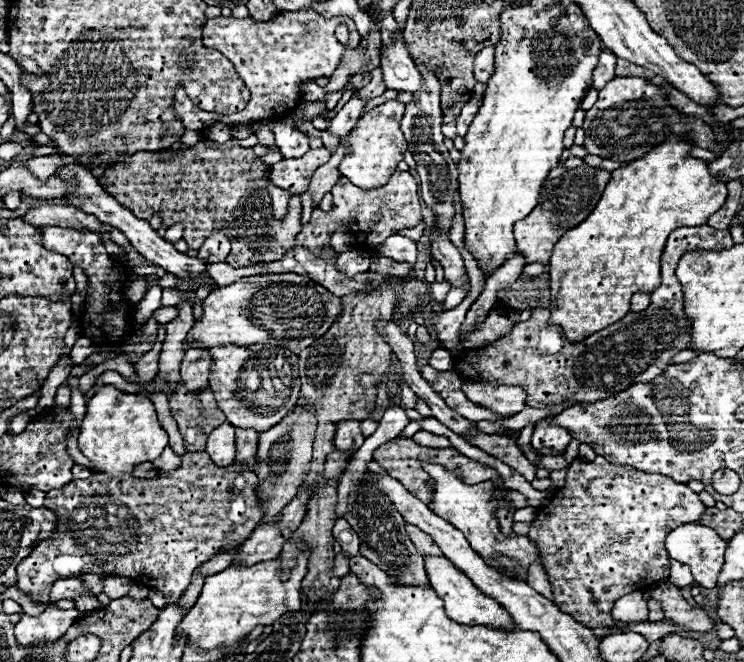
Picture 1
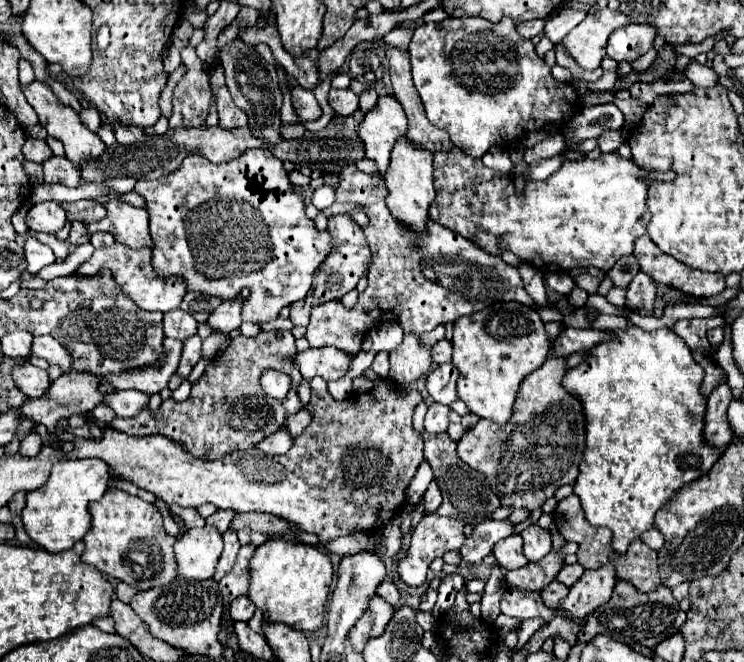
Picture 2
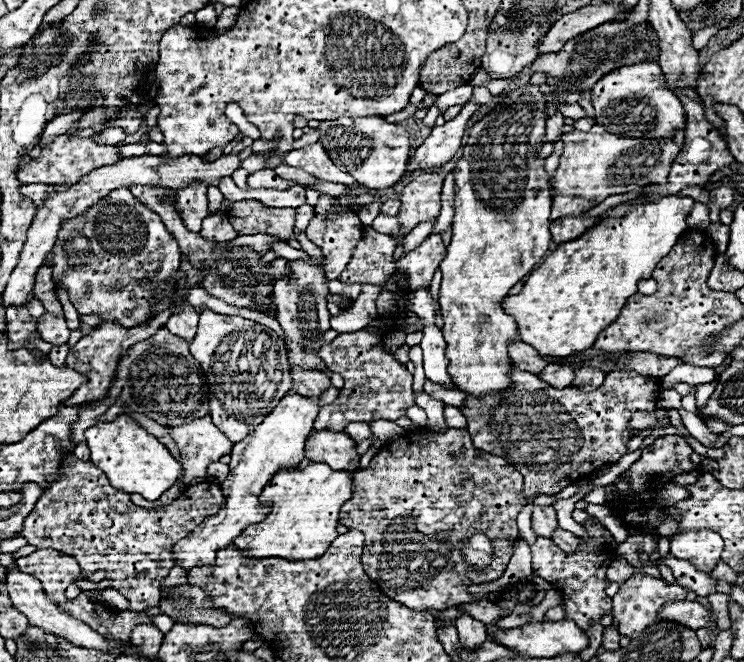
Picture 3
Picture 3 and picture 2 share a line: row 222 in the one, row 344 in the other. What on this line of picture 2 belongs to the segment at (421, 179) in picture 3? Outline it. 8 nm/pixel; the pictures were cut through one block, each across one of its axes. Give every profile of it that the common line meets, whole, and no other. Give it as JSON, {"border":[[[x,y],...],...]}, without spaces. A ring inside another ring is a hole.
{"border":[[[406,334],[404,342],[390,352],[388,380],[396,382],[398,386],[408,386],[410,382],[428,374],[430,368],[432,368],[430,348],[420,346],[416,334]]]}

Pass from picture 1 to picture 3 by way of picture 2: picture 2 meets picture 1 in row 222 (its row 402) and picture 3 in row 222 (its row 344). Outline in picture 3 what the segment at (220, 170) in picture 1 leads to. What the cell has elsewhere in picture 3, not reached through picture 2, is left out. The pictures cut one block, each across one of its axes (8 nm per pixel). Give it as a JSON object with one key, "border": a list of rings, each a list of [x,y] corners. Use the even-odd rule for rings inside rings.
{"border":[[[258,200],[234,202],[228,210],[228,222],[238,234],[266,232],[288,240],[292,236],[296,208],[268,208]]]}

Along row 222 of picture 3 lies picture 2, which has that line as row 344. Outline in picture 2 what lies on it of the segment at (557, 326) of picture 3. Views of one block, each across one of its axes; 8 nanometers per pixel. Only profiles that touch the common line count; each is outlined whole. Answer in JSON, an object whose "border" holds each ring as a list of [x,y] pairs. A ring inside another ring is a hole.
{"border":[[[634,324],[612,334],[612,340],[590,348],[584,362],[564,374],[562,384],[566,392],[582,400],[586,416],[586,448],[578,480],[574,482],[574,494],[582,502],[586,520],[592,526],[610,528],[614,534],[612,548],[624,554],[632,540],[654,528],[654,514],[680,486],[704,476],[712,468],[718,452],[704,444],[702,438],[706,398],[700,394],[700,384],[704,372],[694,362],[686,342],[670,328],[646,332]]]}

